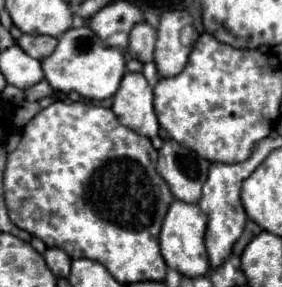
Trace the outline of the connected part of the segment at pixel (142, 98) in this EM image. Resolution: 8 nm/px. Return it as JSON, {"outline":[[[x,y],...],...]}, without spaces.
{"outline":[[[126,72],[118,92],[114,94],[112,110],[116,118],[138,132],[140,136],[154,138],[158,134],[158,118],[154,114],[154,92],[140,72]]]}

